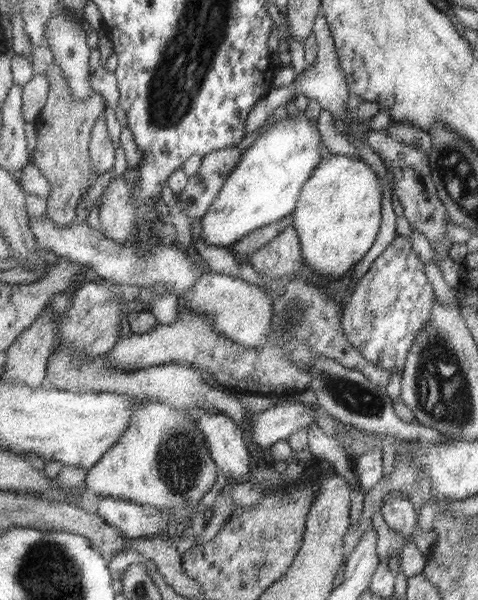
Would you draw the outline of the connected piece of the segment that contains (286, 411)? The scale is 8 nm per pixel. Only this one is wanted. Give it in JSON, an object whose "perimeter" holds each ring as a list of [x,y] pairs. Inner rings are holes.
{"perimeter":[[[300,402],[277,405],[251,418],[250,439],[253,445],[270,449],[314,422],[315,411],[308,405]]]}

